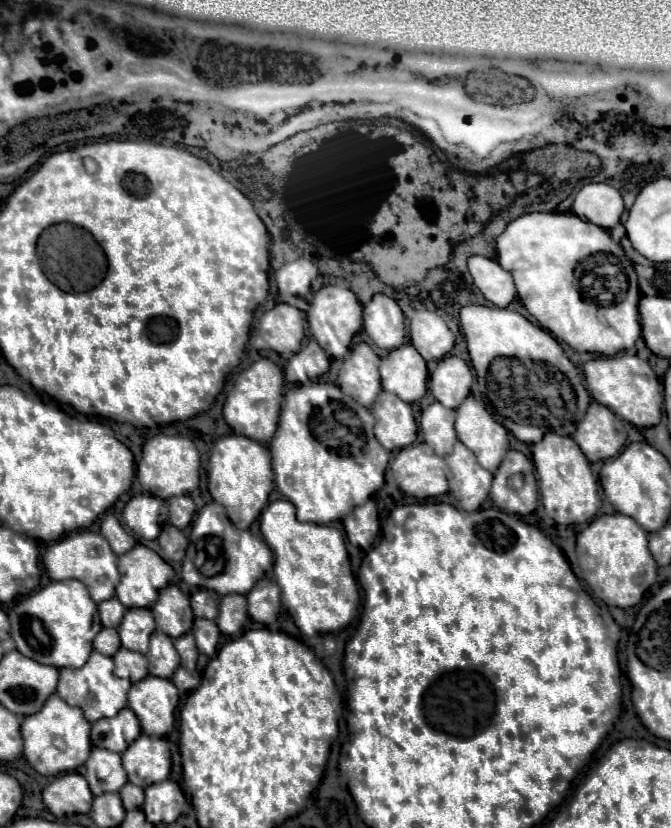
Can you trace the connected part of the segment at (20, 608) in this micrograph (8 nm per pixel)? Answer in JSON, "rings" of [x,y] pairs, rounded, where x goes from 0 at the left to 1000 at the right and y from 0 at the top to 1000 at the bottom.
{"rings":[[[80,702],[48,719],[30,723],[21,736],[12,738],[18,755],[18,772],[24,784],[66,803],[80,806],[122,806],[137,789],[137,772],[152,760],[143,728],[134,723],[125,704]]]}

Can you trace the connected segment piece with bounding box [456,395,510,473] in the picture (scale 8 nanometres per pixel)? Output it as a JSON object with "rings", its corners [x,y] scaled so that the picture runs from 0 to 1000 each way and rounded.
{"rings":[[[703,477],[680,494],[683,530],[709,550],[712,559],[739,569],[757,545],[757,521],[745,513],[718,484]]]}

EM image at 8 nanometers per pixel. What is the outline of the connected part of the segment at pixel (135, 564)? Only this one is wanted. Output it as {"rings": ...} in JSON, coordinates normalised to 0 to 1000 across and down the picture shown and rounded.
{"rings":[[[203,658],[176,675],[182,702],[173,709],[179,728],[194,733],[227,733],[238,711],[250,707],[259,687],[227,663]]]}

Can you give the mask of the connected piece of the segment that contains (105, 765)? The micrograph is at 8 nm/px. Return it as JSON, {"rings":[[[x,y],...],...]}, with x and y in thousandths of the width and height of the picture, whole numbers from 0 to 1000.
{"rings":[[[140,902],[134,917],[128,919],[128,941],[140,960],[176,955],[191,943],[179,912],[149,902]]]}

